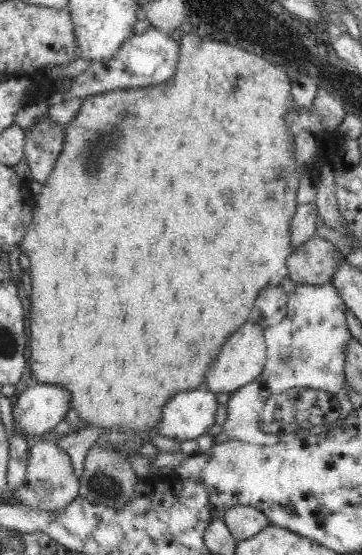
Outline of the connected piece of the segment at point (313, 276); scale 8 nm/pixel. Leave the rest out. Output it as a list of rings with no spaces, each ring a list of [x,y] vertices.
[[[313,236],[307,242],[297,246],[286,260],[288,277],[296,283],[306,285],[322,285],[330,282],[336,266],[345,259],[345,255],[330,241]]]

